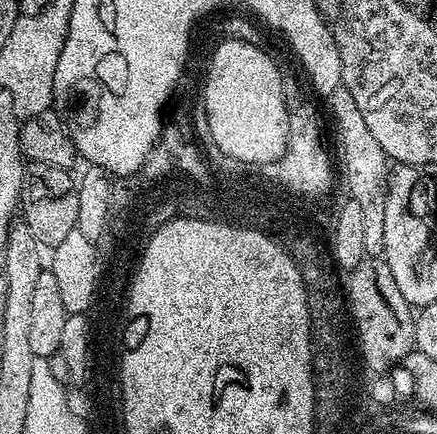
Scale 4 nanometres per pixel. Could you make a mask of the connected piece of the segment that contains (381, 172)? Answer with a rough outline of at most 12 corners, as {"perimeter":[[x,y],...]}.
{"perimeter":[[352,92],[329,94],[345,193],[360,204],[364,252],[384,251],[392,163]]}

